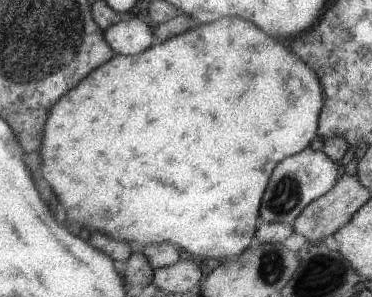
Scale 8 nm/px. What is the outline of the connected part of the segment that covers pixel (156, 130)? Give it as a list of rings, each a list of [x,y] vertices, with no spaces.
[[[219,18],[211,24],[201,24],[165,42],[154,42],[149,48],[134,55],[114,54],[102,65],[90,70],[73,88],[63,93],[47,111],[41,133],[41,162],[39,174],[57,192],[57,200],[67,212],[67,222],[89,226],[89,230],[103,228],[103,234],[114,241],[133,240],[141,246],[149,243],[169,243],[191,256],[227,261],[249,246],[254,235],[261,194],[265,190],[269,172],[277,162],[309,146],[316,134],[318,114],[323,104],[321,88],[315,72],[299,62],[281,42],[273,40],[257,26],[241,18]]]

